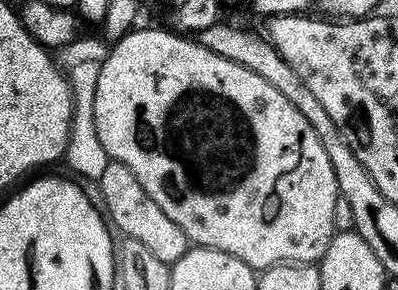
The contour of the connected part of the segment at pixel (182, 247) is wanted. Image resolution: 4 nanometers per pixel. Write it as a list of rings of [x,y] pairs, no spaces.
[[[111,161],[107,169],[103,169],[103,177],[99,182],[101,203],[107,212],[108,222],[124,238],[139,241],[152,255],[159,257],[159,261],[170,265],[177,263],[179,257],[190,251],[191,244],[187,233],[183,233],[183,229],[179,229],[179,225],[175,225],[175,221],[171,221],[171,217],[167,217],[167,213],[163,213],[163,209],[155,205],[155,201],[151,201],[151,197],[147,197],[143,185],[139,185],[137,175],[131,173],[127,165]]]

